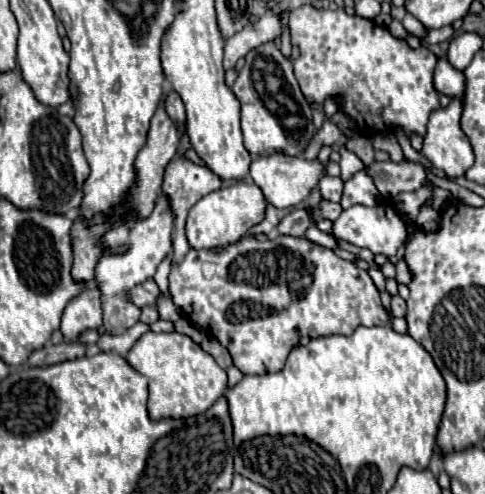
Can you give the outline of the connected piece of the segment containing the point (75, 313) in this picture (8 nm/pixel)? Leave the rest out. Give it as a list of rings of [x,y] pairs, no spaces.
[[[85,288],[79,296],[71,298],[61,318],[61,332],[65,340],[75,340],[79,332],[97,328],[103,322],[103,300],[97,288]]]

